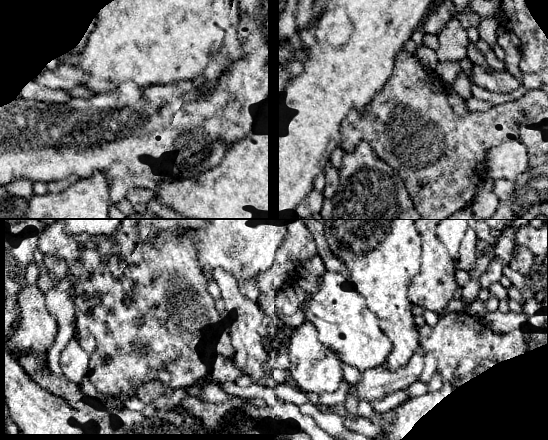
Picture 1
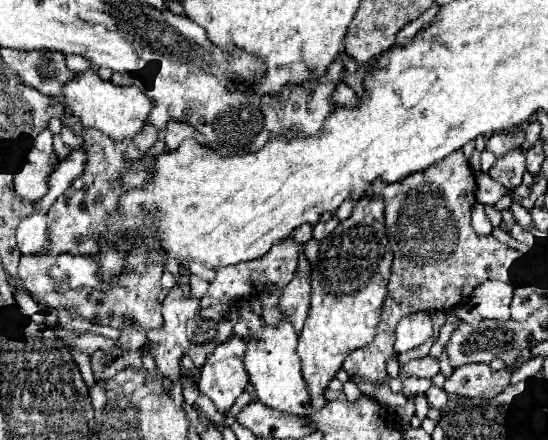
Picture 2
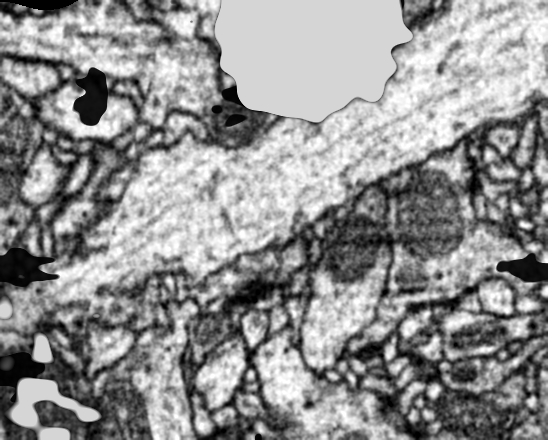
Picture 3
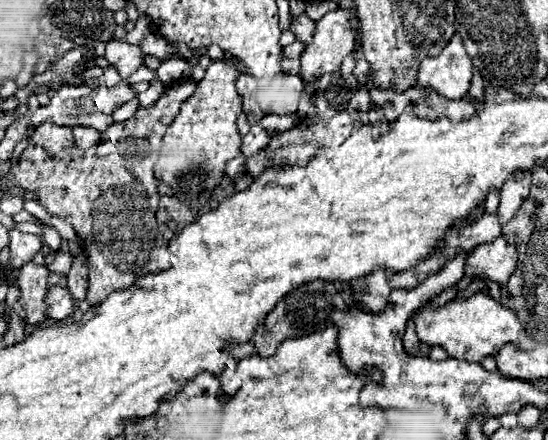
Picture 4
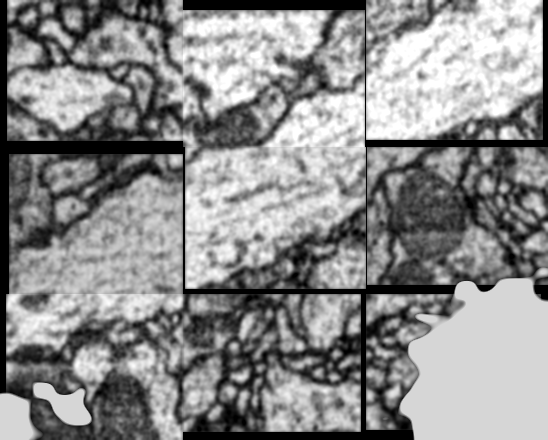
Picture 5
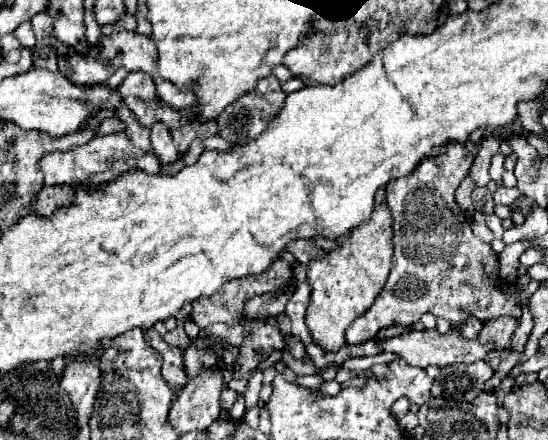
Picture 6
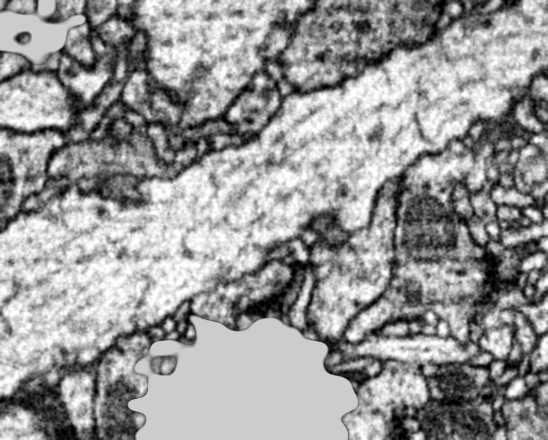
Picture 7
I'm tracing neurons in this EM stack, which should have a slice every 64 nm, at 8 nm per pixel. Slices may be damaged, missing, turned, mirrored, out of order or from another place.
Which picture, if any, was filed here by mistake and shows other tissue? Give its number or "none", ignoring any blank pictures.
none

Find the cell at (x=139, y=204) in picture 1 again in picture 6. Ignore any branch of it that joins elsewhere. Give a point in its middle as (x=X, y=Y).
(x=162, y=141)

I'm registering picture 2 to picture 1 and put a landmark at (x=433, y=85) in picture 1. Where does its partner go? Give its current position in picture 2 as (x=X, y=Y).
(x=468, y=192)

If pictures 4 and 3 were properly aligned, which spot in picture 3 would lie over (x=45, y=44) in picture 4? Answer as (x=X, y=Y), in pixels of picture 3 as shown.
(x=505, y=400)

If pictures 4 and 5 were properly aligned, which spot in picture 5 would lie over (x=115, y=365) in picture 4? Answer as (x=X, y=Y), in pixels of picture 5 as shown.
(x=434, y=79)

